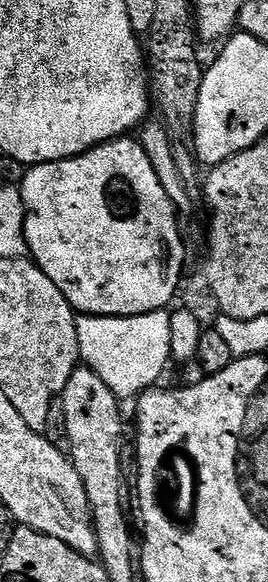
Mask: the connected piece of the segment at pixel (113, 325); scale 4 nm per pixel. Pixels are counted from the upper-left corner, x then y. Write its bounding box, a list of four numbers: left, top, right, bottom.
[76,310,172,400]

